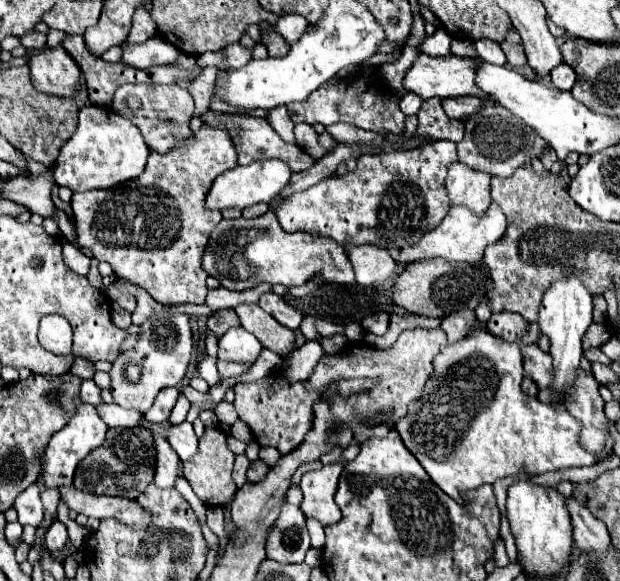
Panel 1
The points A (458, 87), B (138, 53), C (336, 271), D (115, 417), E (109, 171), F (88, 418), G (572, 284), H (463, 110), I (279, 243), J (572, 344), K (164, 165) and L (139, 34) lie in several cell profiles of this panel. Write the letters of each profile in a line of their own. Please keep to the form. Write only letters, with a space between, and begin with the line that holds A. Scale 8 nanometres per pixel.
A
B
C I
D
E
F
G J
H
K
L

